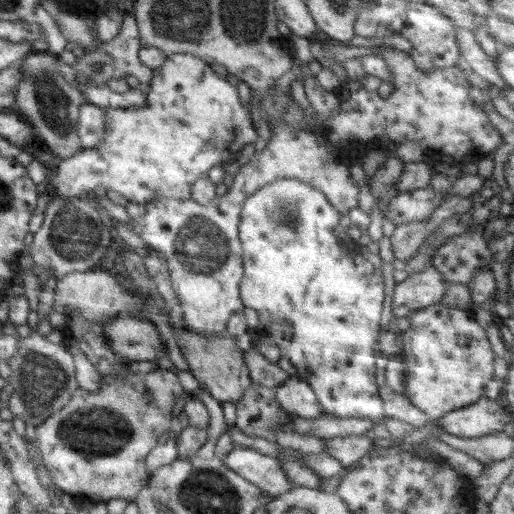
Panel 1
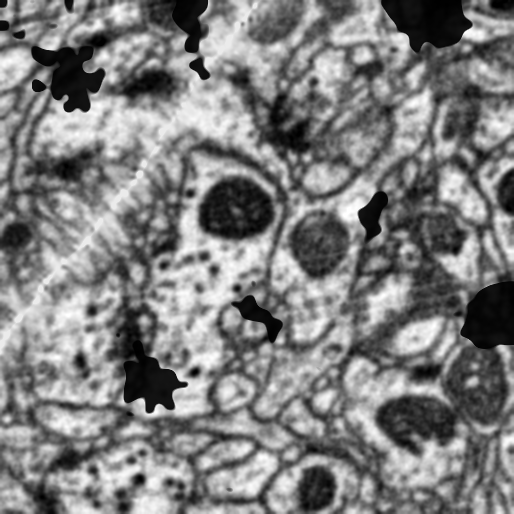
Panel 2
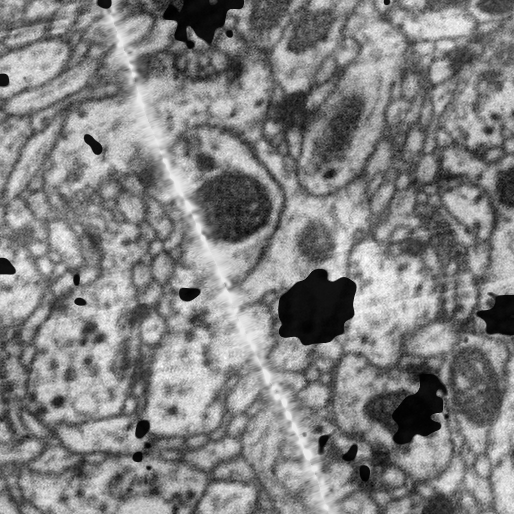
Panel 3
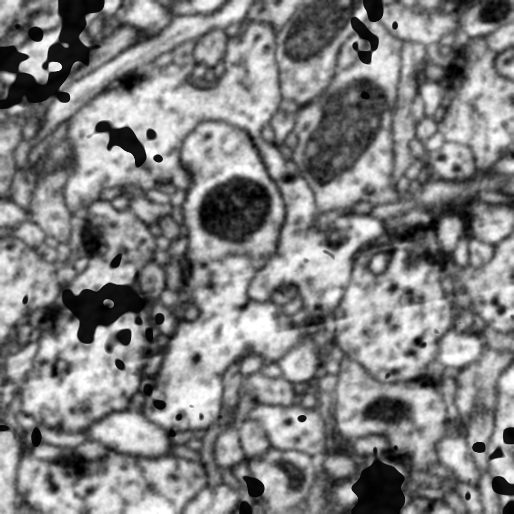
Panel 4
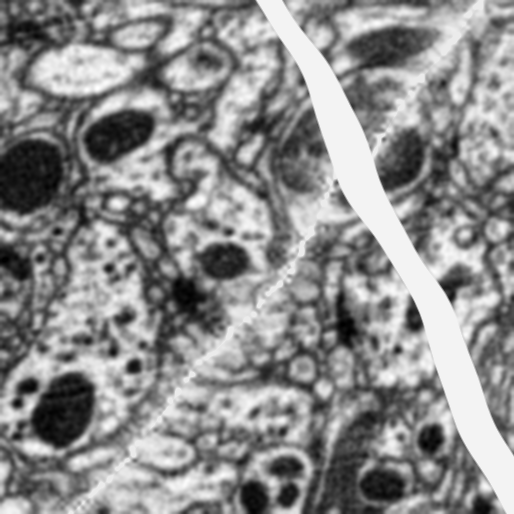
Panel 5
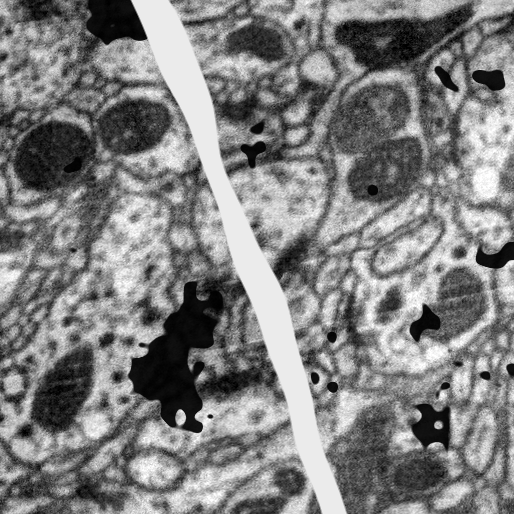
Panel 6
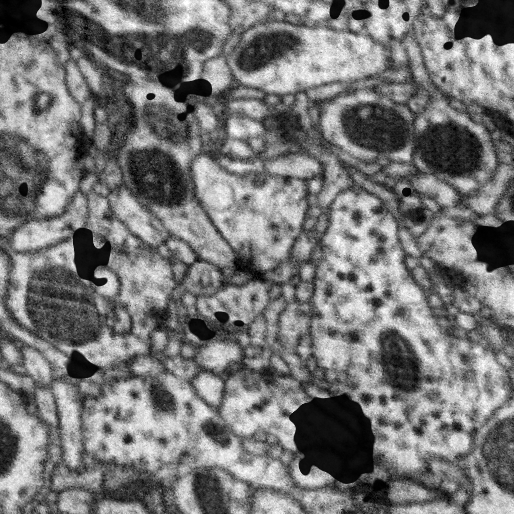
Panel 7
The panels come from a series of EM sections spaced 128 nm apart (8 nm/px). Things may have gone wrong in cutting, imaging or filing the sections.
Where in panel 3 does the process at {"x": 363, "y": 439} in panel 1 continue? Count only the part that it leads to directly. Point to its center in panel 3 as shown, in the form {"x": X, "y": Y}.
{"x": 207, "y": 458}

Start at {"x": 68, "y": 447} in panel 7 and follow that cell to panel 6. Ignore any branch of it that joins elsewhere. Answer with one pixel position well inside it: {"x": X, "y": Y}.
{"x": 461, "y": 379}

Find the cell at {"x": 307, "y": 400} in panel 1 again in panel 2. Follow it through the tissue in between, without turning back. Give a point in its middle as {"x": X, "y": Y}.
{"x": 233, "y": 392}

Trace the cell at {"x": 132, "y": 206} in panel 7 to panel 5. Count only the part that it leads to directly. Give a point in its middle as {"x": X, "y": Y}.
{"x": 412, "y": 205}

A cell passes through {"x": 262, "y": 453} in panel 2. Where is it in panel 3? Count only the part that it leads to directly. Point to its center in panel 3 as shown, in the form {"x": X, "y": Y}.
{"x": 226, "y": 502}

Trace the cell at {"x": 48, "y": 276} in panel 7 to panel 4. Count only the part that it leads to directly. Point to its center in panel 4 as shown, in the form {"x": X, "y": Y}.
{"x": 392, "y": 323}

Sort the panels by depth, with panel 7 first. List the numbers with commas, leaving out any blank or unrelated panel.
7, 6, 5, 4, 3, 2, 1

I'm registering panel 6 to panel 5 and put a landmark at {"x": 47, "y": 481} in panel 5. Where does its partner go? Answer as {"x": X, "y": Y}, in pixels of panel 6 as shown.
{"x": 38, "y": 477}

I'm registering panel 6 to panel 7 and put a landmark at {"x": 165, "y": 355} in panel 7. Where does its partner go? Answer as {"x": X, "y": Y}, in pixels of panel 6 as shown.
{"x": 355, "y": 353}

